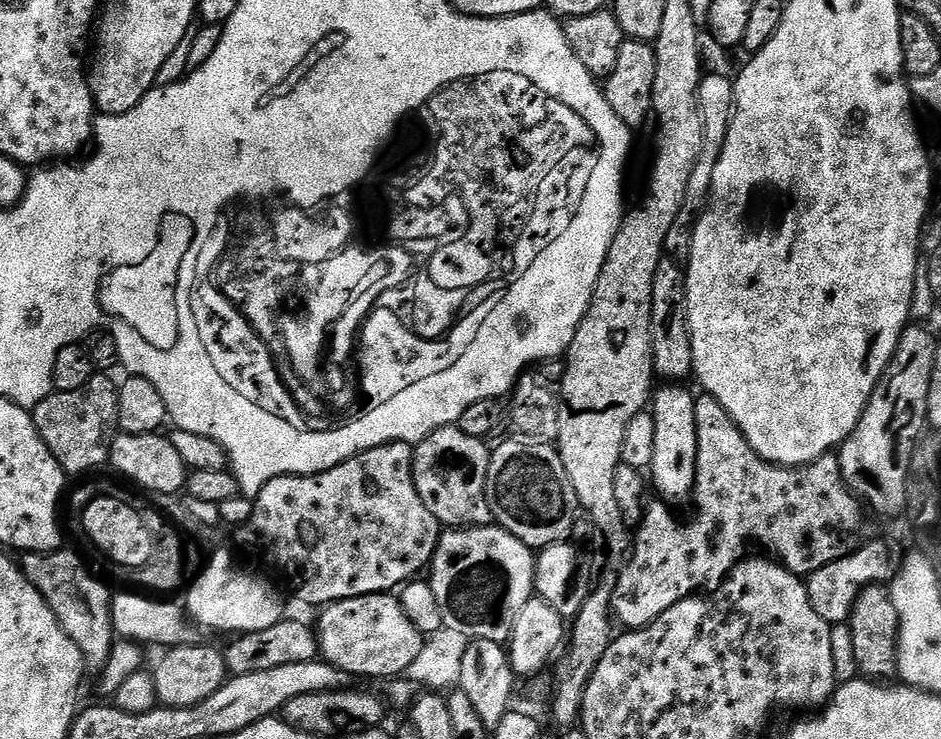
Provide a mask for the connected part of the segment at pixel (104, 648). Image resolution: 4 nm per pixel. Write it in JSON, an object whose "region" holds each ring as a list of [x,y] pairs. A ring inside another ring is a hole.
{"region":[[[30,552],[23,557],[22,571],[34,587],[44,595],[50,610],[60,619],[66,634],[84,655],[84,667],[99,670],[106,666],[114,643],[112,631],[113,593],[72,552]]]}

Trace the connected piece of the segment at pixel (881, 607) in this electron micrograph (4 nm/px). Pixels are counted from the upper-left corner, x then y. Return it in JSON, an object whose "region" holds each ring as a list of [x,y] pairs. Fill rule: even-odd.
{"region":[[[871,584],[856,596],[852,612],[846,621],[854,642],[854,662],[861,677],[873,682],[888,682],[897,675],[896,659],[900,641],[898,606],[894,606],[891,587]]]}

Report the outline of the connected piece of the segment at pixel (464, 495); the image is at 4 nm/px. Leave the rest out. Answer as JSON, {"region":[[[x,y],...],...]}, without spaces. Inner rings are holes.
{"region":[[[459,426],[439,428],[415,445],[412,454],[414,486],[426,502],[426,510],[441,525],[453,529],[465,526],[488,526],[493,523],[492,504],[488,490],[490,448],[484,440],[462,434]]]}

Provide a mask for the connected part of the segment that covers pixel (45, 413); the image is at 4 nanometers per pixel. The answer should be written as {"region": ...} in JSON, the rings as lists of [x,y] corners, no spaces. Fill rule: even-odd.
{"region":[[[97,374],[86,382],[86,386],[81,386],[78,390],[66,390],[57,392],[55,390],[46,397],[41,404],[31,409],[32,421],[42,438],[42,442],[54,454],[58,466],[69,477],[80,476],[83,472],[92,472],[95,468],[100,468],[103,464],[109,463],[112,455],[112,443],[120,432],[118,422],[118,394],[120,393],[117,381],[112,381],[108,374]]]}

